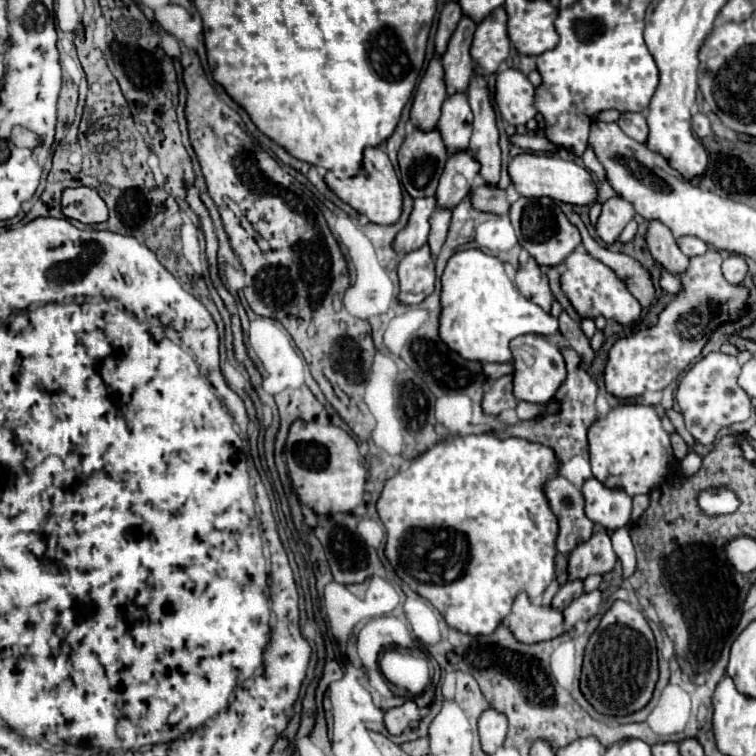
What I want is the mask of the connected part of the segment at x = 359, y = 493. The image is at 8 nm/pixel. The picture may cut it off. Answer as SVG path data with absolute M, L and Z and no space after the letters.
M301 419L293 421L289 427L285 443L285 463L295 493L299 495L301 505L311 507L319 515L349 513L359 503L363 503L367 469L365 459L359 453L355 439L335 425L305 423Z

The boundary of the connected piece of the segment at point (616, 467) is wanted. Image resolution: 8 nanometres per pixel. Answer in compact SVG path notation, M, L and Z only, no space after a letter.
M621 405L607 417L593 423L589 429L589 459L593 477L609 489L625 489L625 493L639 495L657 487L675 463L669 433L663 429L659 415L651 405Z

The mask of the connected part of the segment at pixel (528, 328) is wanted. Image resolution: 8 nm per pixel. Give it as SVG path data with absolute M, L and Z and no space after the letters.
M479 249L457 251L441 275L441 315L439 337L469 361L507 363L511 361L509 341L525 335L557 335L557 319L525 299L507 277L503 263Z

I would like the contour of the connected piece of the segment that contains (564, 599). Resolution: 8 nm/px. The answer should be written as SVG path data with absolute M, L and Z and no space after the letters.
M569 581L557 591L557 595L553 597L551 605L553 605L553 609L565 609L581 593L583 593L583 581Z

